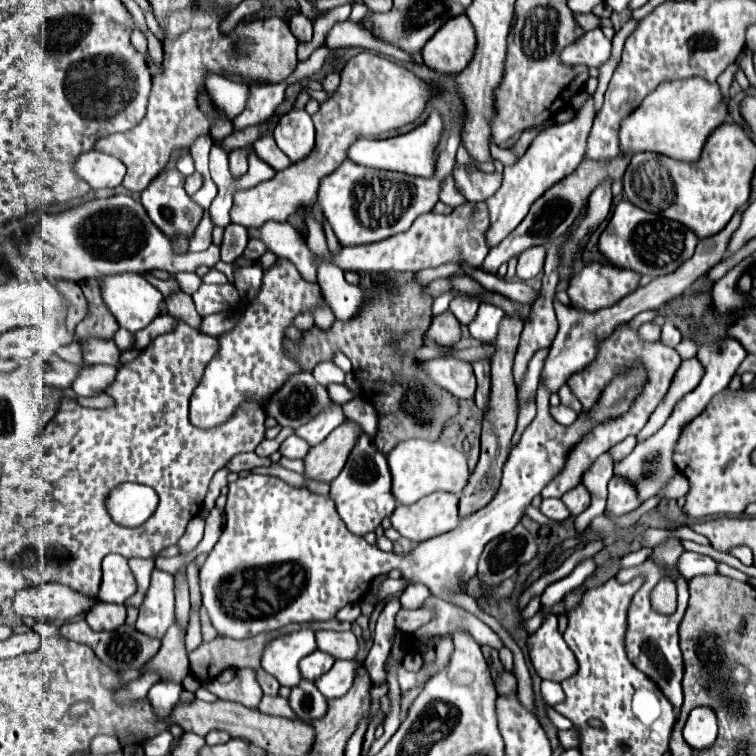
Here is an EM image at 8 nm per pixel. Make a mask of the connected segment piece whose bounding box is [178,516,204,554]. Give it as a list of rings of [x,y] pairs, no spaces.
[[[196,516],[196,518],[188,524],[188,528],[186,528],[182,540],[178,542],[180,552],[182,552],[182,554],[192,552],[192,550],[198,546],[198,542],[202,540],[202,536],[204,536],[204,520],[202,520],[200,516]]]

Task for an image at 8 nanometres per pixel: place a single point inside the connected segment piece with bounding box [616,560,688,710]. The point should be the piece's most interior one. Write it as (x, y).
(652, 639)

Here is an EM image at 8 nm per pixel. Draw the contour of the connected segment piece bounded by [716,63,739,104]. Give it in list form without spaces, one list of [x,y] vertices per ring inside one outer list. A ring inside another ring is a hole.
[[[736,63],[731,64],[716,80],[722,90],[722,95],[724,96],[724,102],[726,102],[726,104],[729,104],[729,90],[738,70],[739,66]]]

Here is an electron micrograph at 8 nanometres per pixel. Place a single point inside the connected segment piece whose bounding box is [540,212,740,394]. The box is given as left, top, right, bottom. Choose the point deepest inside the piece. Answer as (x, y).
(576, 344)

